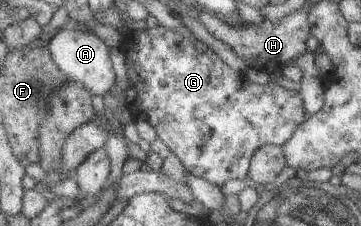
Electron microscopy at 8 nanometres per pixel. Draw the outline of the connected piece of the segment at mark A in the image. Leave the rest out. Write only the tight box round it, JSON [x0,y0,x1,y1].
[45,26,117,97]

